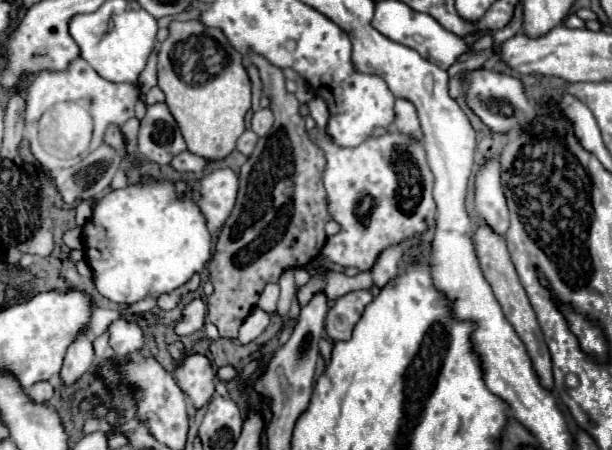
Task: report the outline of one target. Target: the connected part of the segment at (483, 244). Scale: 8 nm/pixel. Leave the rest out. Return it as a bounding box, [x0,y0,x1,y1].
[474,222,552,388]

